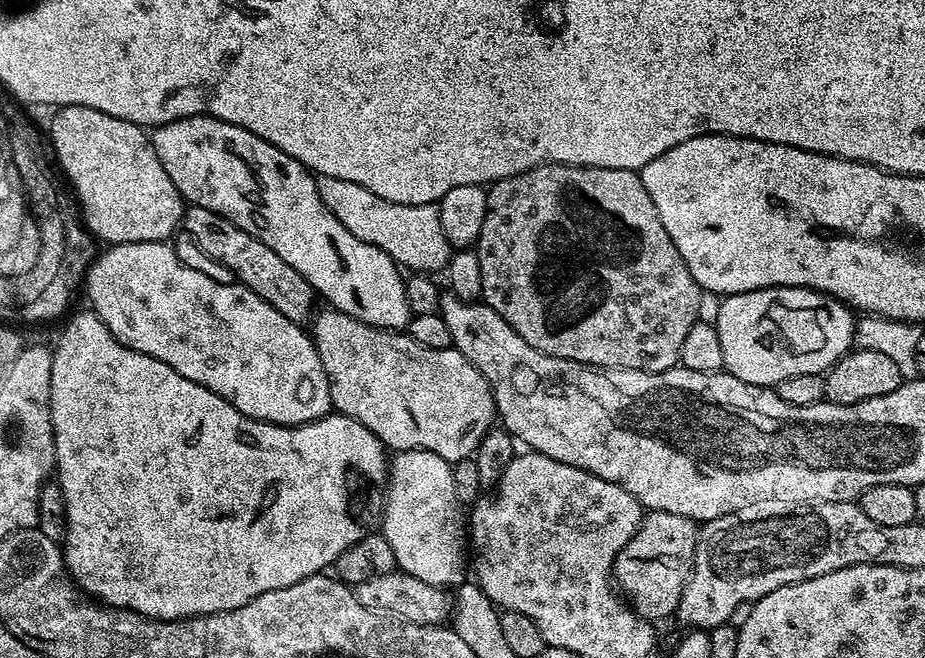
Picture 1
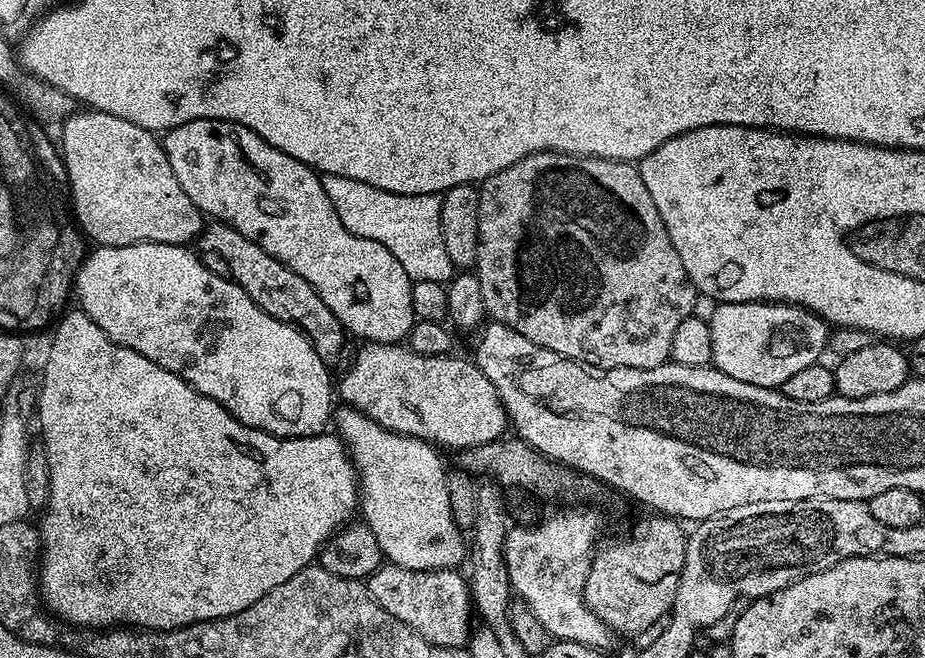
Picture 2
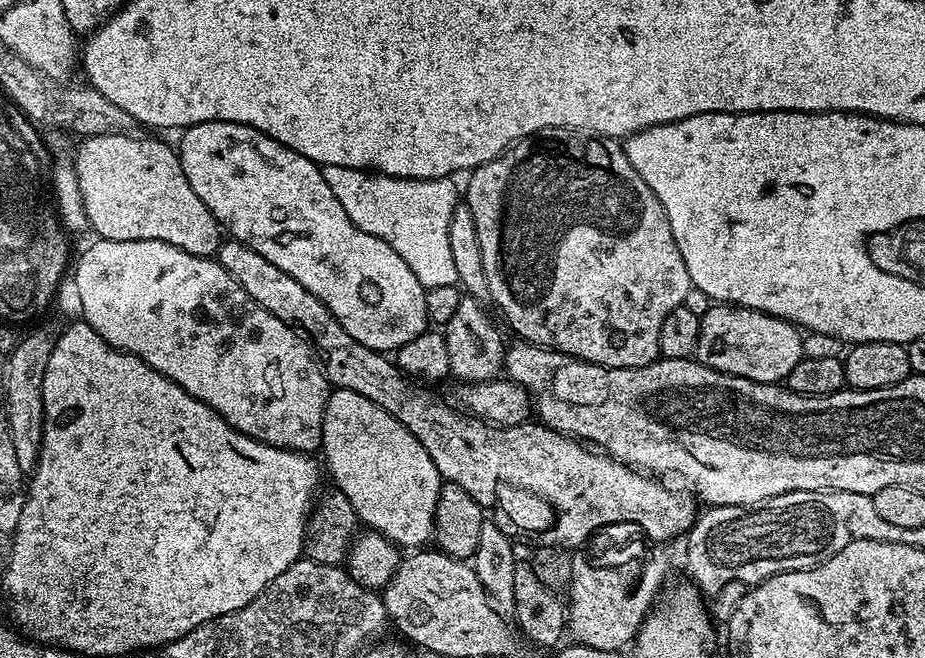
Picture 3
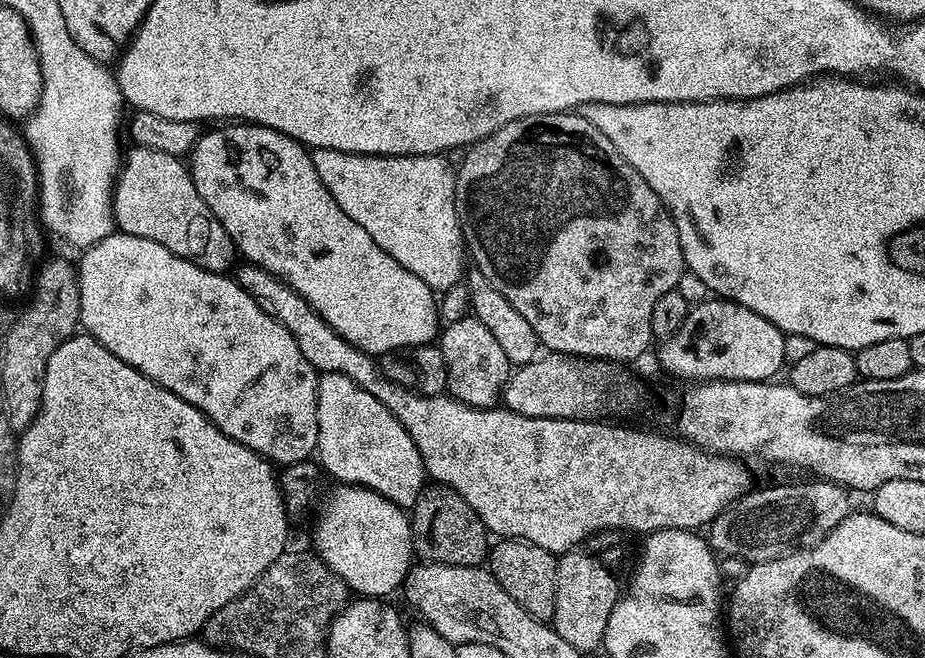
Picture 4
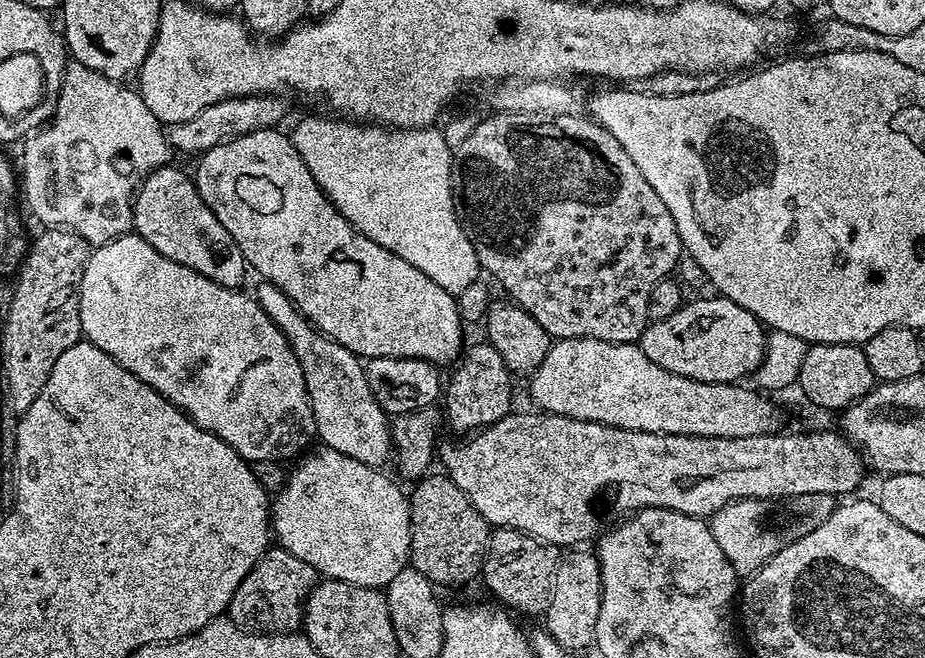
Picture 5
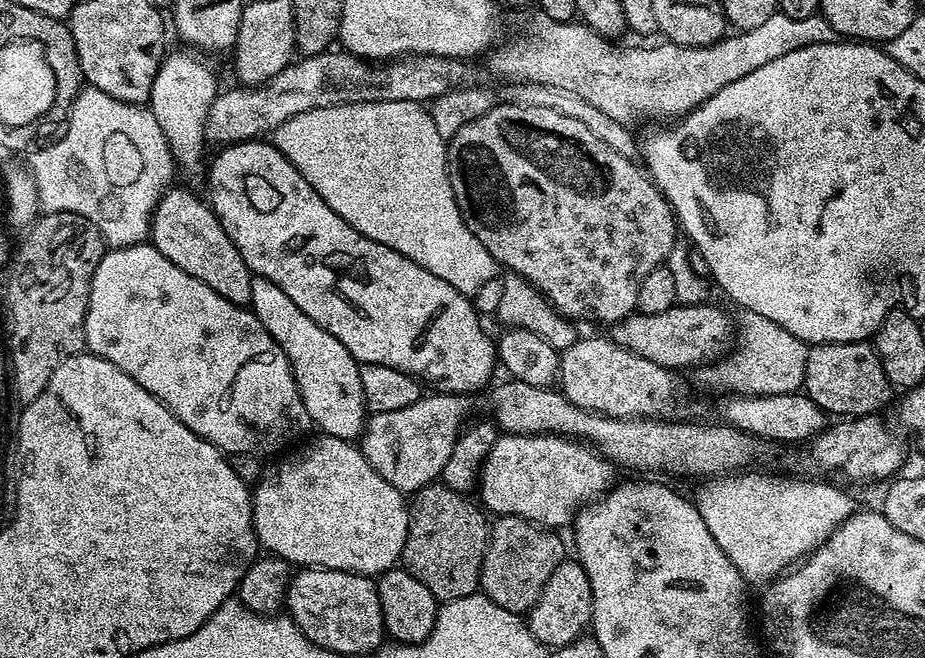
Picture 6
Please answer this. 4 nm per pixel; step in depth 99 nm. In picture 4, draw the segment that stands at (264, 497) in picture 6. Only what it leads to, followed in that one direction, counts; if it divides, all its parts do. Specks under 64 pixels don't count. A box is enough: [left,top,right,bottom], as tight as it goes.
[315,484,414,598]

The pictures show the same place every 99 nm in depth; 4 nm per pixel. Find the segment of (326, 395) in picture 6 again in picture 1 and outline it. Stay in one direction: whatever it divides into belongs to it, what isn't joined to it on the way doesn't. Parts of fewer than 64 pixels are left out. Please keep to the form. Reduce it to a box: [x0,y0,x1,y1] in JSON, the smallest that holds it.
[382,448,466,586]

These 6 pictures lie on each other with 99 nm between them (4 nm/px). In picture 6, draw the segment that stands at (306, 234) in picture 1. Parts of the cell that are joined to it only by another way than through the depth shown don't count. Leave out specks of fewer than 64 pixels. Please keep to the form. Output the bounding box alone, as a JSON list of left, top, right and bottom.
[207,138,498,394]

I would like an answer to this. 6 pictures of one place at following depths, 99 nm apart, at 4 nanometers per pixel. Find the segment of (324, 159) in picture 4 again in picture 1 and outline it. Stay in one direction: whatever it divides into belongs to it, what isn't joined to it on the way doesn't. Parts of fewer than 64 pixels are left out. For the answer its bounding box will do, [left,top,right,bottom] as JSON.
[316,176,454,274]

